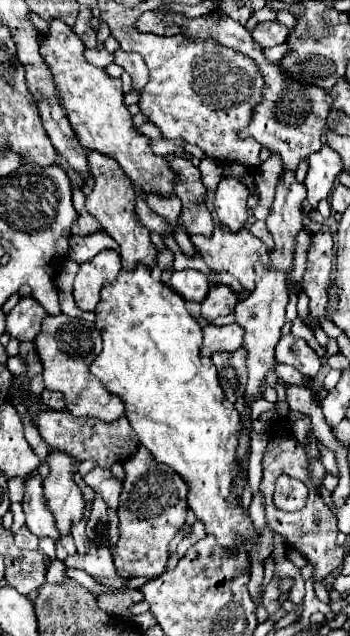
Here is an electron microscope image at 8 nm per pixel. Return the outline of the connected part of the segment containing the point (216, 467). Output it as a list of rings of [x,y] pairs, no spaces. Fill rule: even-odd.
[[[137,264],[133,272],[121,268],[113,284],[103,284],[101,302],[95,308],[95,326],[103,336],[103,352],[93,360],[89,370],[111,394],[117,394],[125,402],[125,416],[129,418],[131,428],[137,432],[139,442],[153,454],[157,462],[167,464],[183,476],[183,480],[189,484],[187,504],[195,516],[203,520],[207,534],[217,538],[217,544],[223,548],[233,548],[237,536],[241,536],[247,546],[255,544],[259,534],[231,492],[231,482],[237,472],[235,448],[239,412],[225,400],[211,358],[201,358],[199,354],[203,328],[185,310],[185,300],[167,284],[155,280],[151,270],[143,264]]]

